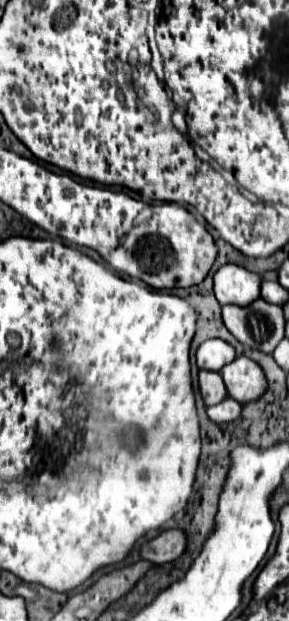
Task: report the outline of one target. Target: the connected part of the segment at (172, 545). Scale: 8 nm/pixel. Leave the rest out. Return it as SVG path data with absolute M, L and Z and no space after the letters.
M165 530L151 542L143 544L141 558L153 564L167 564L177 560L187 548L187 536L183 530Z

